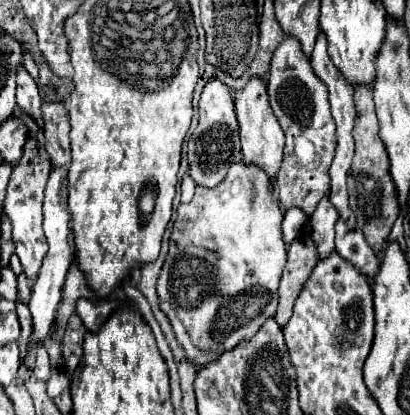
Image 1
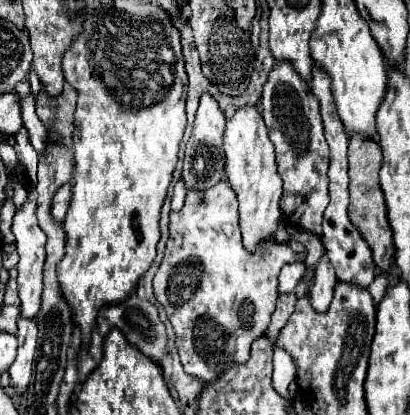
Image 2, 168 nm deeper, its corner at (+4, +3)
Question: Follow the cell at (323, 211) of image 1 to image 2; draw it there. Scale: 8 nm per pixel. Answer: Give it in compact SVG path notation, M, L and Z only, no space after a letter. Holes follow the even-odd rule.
M327 254L321 258L321 262L315 268L315 284L311 288L311 306L317 312L327 312L331 300L333 300L333 292L335 292L335 270L331 268Z

